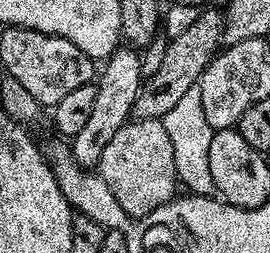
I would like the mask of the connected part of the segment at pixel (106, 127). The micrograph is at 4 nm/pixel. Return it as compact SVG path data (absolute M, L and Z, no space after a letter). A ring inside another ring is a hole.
M119 47L100 66L99 76L95 81L95 108L91 111L87 127L80 129L79 135L71 138L73 158L80 163L82 169L89 171L98 165L103 155L103 147L107 147L107 143L111 143L111 138L115 136L115 131L119 131L119 127L126 125L133 117L133 104L143 84L141 63L142 54L138 50Z

